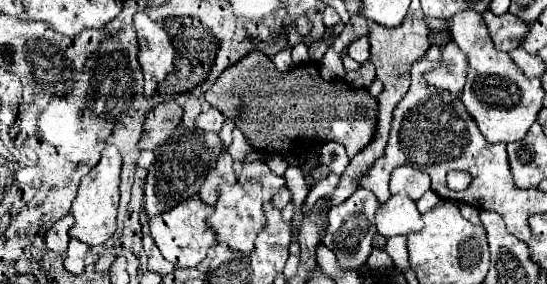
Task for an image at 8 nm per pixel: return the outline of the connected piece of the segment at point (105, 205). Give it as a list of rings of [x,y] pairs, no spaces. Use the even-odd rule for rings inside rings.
[[[106,145],[102,151],[102,159],[98,165],[80,181],[78,195],[72,201],[72,215],[74,225],[68,231],[70,237],[76,237],[88,245],[102,245],[106,243],[116,231],[116,209],[118,209],[118,187],[120,187],[120,173],[122,173],[122,155],[114,145]]]

